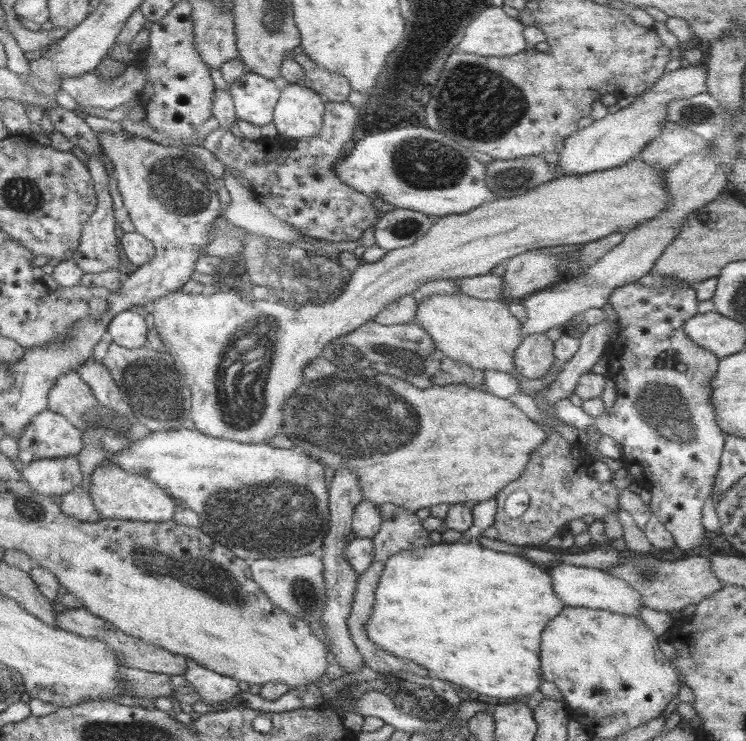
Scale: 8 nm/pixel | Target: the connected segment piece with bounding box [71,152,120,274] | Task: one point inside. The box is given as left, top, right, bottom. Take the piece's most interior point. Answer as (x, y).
(97, 252)

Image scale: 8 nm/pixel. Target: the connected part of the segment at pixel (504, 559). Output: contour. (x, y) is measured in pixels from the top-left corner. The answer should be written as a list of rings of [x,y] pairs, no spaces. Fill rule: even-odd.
[[[494,499],[485,500],[484,502],[479,502],[476,505],[474,505],[473,509],[471,510],[474,512],[474,514],[480,514],[480,524],[482,524],[482,530],[478,528],[478,526],[472,526],[469,528],[468,531],[465,531],[464,538],[460,539],[456,542],[451,543],[439,543],[439,544],[433,544],[432,546],[421,546],[420,548],[412,549],[412,550],[401,550],[398,554],[395,554],[394,556],[390,556],[390,558],[386,561],[385,569],[383,570],[383,573],[381,574],[376,592],[375,592],[375,601],[373,606],[373,613],[371,614],[370,620],[367,624],[367,633],[370,637],[370,640],[372,643],[377,644],[378,648],[381,648],[382,650],[385,650],[386,652],[389,652],[390,654],[393,654],[394,656],[397,656],[398,658],[403,658],[404,660],[411,660],[412,662],[415,662],[416,664],[419,664],[420,666],[423,666],[428,670],[430,673],[430,676],[436,677],[442,680],[445,680],[446,682],[452,683],[456,687],[464,687],[469,688],[472,692],[478,692],[480,695],[485,696],[494,696],[494,698],[516,698],[517,696],[527,696],[528,694],[534,694],[534,692],[538,692],[540,690],[540,684],[542,684],[543,681],[543,674],[542,669],[540,668],[540,634],[542,634],[542,630],[546,628],[546,625],[550,622],[550,620],[556,618],[560,612],[562,612],[562,609],[565,607],[565,604],[562,602],[562,599],[559,596],[556,596],[556,593],[554,592],[553,586],[552,586],[552,579],[549,573],[544,570],[543,568],[538,568],[538,565],[535,565],[528,554],[512,554],[512,553],[504,553],[499,551],[494,551],[490,548],[486,548],[478,542],[478,539],[480,538],[481,534],[484,531],[484,528],[486,526],[493,526],[492,522],[495,521],[495,514],[497,513],[497,502]]]

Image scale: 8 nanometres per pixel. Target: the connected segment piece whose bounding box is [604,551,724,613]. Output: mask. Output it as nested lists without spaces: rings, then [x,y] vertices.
[[[634,552],[624,553],[623,560],[615,566],[611,566],[609,570],[604,570],[612,576],[625,580],[634,590],[641,594],[643,606],[656,610],[671,612],[680,611],[688,606],[688,604],[698,604],[702,599],[712,596],[713,592],[723,587],[721,580],[713,573],[711,560],[708,557],[690,556],[676,561],[656,559],[652,553],[640,554]]]

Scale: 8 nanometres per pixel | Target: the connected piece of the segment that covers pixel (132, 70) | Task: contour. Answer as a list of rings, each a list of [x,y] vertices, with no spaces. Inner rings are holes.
[[[129,66],[117,77],[102,82],[94,69],[77,77],[61,76],[61,88],[79,105],[112,110],[126,101],[140,100],[146,77],[145,68]]]

